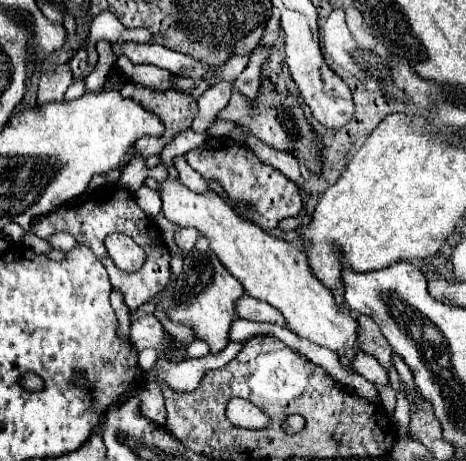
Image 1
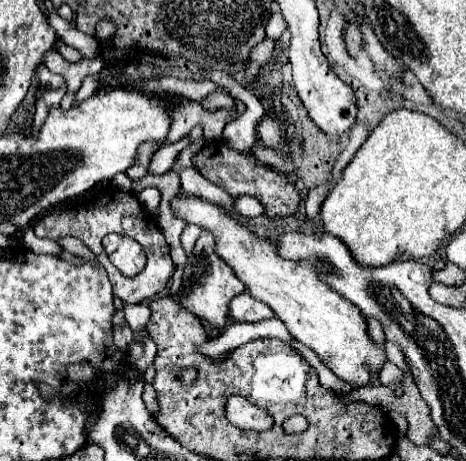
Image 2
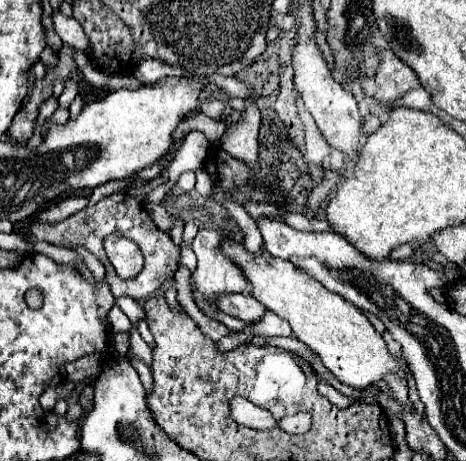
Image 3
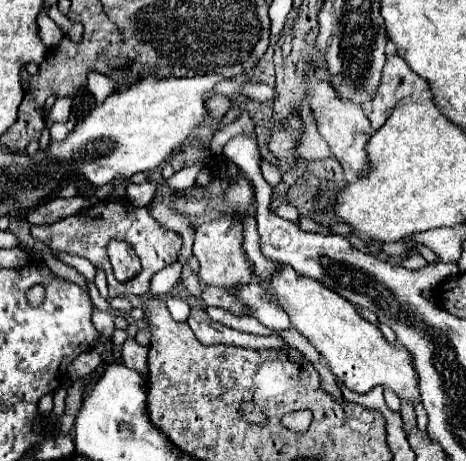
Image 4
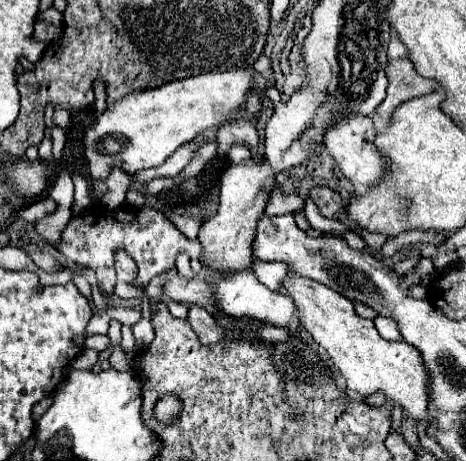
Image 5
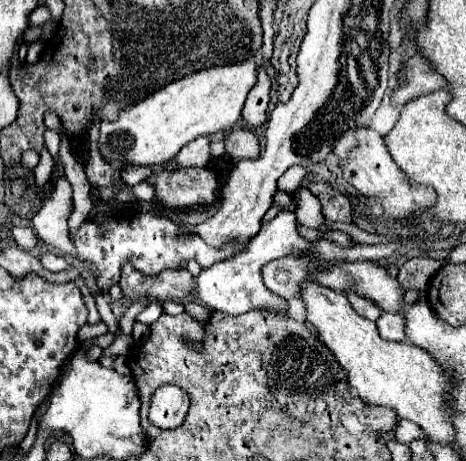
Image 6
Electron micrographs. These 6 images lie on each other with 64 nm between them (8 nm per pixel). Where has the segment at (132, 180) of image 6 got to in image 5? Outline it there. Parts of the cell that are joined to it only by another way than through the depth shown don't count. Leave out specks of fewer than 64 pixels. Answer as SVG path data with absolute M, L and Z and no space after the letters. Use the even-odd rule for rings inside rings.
M188 142L188 144L184 144L182 148L178 148L162 166L136 172L136 174L132 174L132 180L136 180L136 182L148 182L148 180L152 180L152 178L176 176L176 174L196 156L196 152L198 152L198 144Z

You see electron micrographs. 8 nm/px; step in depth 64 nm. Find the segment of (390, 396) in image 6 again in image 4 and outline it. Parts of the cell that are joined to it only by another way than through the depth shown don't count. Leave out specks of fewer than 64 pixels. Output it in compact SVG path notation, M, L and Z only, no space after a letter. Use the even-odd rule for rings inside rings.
M280 264L280 272L276 272L264 288L268 298L278 300L278 304L288 312L292 326L326 358L330 370L346 388L362 394L374 386L388 386L398 394L398 398L404 398L410 404L420 400L418 374L408 350L388 344L378 326L364 320L346 298L312 278L296 274L288 264Z

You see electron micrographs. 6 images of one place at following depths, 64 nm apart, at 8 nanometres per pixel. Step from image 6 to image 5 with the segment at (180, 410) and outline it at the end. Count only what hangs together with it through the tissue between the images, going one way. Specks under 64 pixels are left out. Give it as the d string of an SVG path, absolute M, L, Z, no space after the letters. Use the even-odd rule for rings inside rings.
M164 396L164 398L156 404L156 406L158 406L158 408L156 408L156 418L162 420L162 422L174 420L176 412L180 410L178 404L180 404L180 400L176 400L174 396Z

